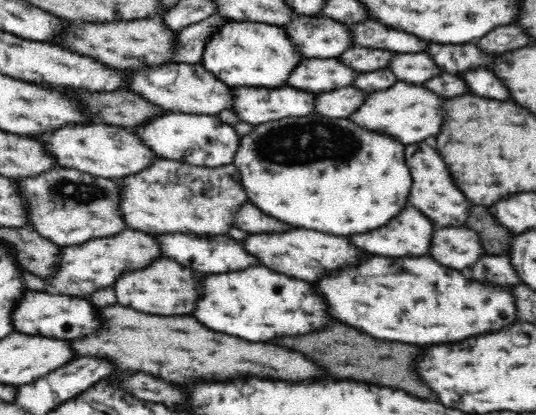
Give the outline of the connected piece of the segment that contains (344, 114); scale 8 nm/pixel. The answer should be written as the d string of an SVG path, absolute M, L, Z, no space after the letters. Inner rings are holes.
M348 86L332 92L318 94L316 112L328 118L350 118L370 96L372 92Z

